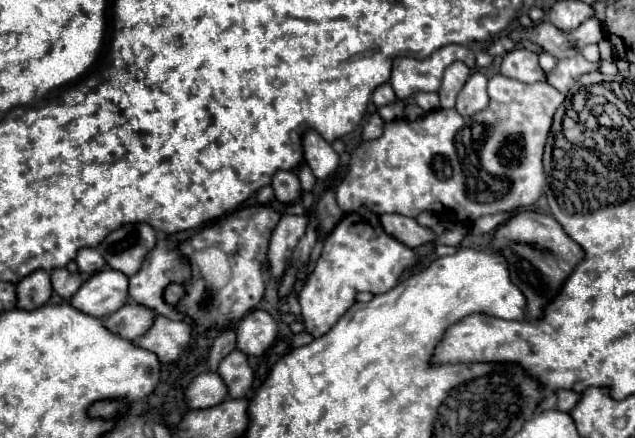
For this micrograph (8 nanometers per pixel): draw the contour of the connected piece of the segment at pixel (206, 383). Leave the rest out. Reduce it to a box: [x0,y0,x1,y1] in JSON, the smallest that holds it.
[184,371,226,409]

